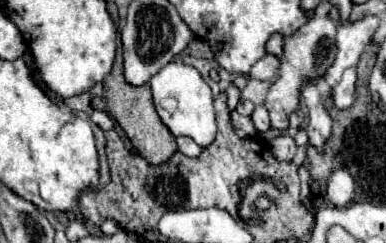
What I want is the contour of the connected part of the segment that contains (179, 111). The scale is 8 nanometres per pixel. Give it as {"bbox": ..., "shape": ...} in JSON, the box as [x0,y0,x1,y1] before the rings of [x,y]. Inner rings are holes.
{"bbox":[149,59,217,149],"shape":[[[181,59],[181,61],[167,63],[149,81],[151,91],[153,91],[153,103],[155,103],[155,109],[157,109],[159,117],[161,117],[161,121],[169,127],[169,131],[175,137],[177,135],[187,135],[201,149],[207,149],[215,141],[215,135],[217,135],[213,95],[211,95],[211,89],[209,89],[209,85],[206,82],[206,79],[211,79],[209,73],[210,71],[201,73],[199,69],[195,69],[193,65],[187,65]]]}

